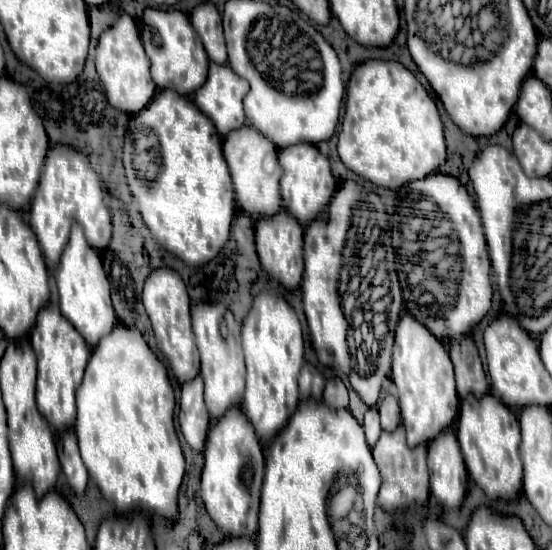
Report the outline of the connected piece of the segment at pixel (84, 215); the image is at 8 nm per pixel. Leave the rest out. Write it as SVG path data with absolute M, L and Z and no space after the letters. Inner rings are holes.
M56 144L48 152L44 172L40 176L40 184L38 184L38 190L36 190L32 208L30 208L30 218L28 218L28 224L32 232L36 234L36 240L42 248L42 256L46 258L46 266L50 270L58 266L74 222L82 226L84 236L88 244L92 246L92 250L102 252L108 248L112 224L110 224L110 212L104 204L104 192L102 192L100 178L90 166L90 160L82 152L70 146Z

